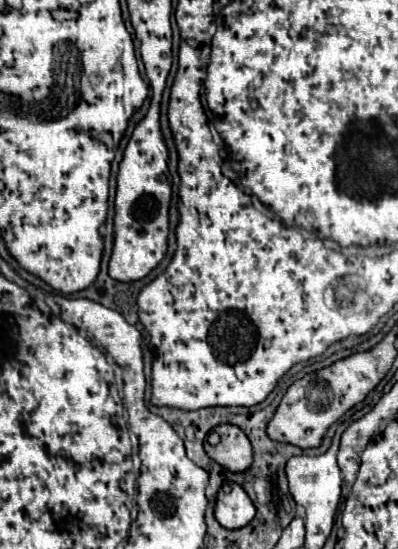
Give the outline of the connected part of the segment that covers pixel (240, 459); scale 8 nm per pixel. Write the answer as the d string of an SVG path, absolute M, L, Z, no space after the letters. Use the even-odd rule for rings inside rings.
M218 425L214 431L220 435L220 443L210 445L206 441L206 453L228 471L246 471L252 465L252 445L246 433L236 425Z

